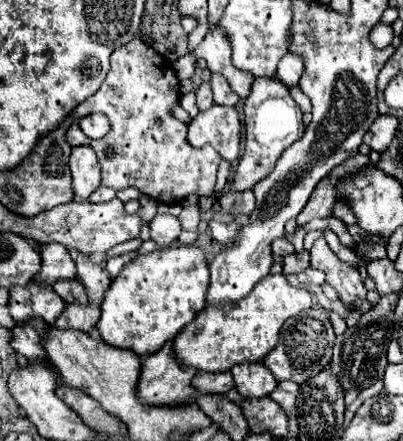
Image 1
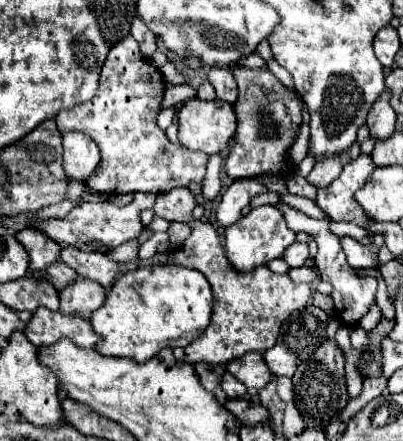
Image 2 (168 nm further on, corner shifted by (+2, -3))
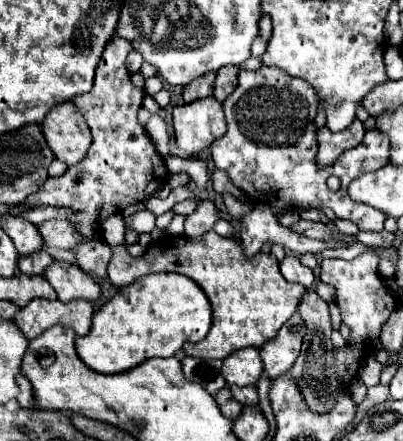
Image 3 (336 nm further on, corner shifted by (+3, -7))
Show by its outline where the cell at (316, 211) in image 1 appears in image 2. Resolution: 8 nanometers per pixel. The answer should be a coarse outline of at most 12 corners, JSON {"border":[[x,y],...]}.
{"border":[[359,145],[335,159],[323,159],[307,181],[317,189],[329,187],[345,163],[359,155]]}

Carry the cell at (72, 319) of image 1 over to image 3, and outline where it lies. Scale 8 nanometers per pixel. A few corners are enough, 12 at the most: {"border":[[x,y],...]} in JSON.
{"border":[[54,259],[44,277],[60,301],[100,297],[78,265]]}

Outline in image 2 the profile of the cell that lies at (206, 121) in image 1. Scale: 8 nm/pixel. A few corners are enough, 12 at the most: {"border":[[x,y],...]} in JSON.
{"border":[[189,99],[179,141],[227,155],[237,119],[229,103]]}

